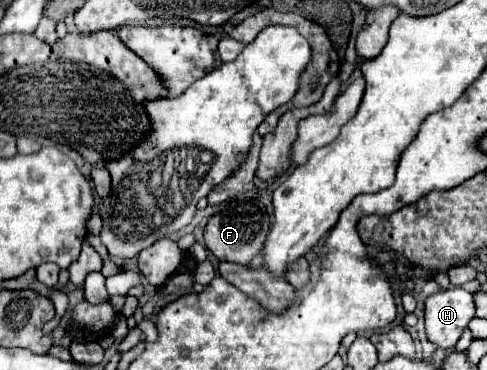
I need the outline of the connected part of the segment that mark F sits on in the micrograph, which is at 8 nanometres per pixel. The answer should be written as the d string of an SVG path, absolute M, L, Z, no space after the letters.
M232 198L224 202L214 216L210 216L204 228L204 240L208 250L212 250L212 254L218 260L228 260L246 266L262 250L268 230L270 230L268 212L262 202L258 202L256 198Z

